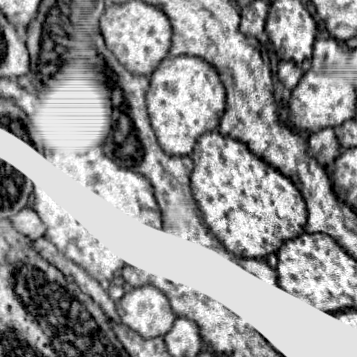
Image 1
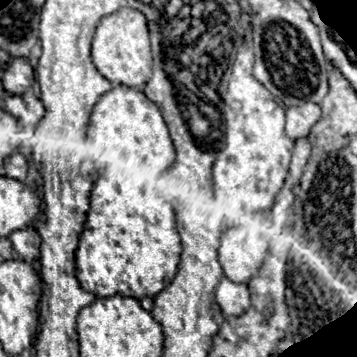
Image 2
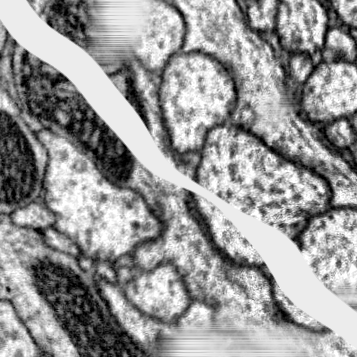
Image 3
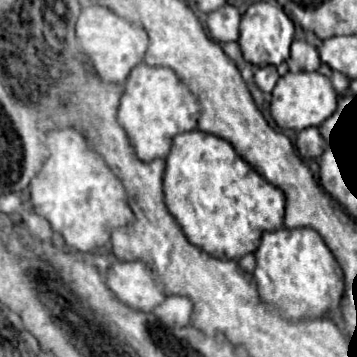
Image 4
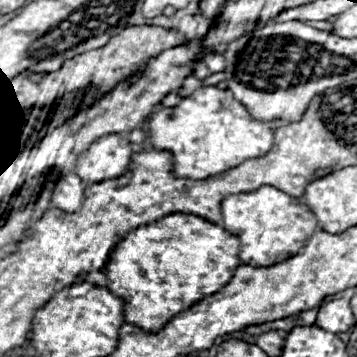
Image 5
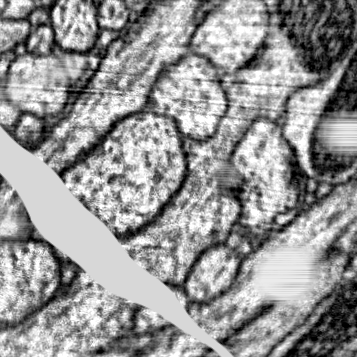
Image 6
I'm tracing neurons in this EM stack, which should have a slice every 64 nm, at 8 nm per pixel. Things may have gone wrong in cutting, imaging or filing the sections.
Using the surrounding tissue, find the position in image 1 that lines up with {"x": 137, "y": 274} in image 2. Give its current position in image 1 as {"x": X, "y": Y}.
{"x": 259, "y": 232}

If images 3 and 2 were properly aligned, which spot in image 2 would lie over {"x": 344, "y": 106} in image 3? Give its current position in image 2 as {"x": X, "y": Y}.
{"x": 4, "y": 225}

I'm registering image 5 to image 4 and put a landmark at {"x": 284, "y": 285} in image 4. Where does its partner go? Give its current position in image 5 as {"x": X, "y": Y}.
{"x": 66, "y": 309}

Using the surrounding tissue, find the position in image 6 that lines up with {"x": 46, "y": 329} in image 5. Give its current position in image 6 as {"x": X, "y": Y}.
{"x": 4, "y": 310}

